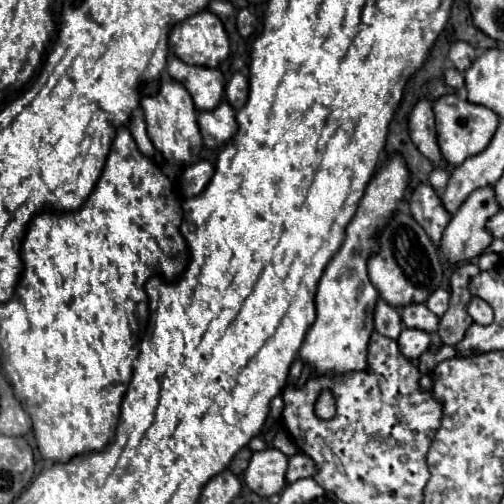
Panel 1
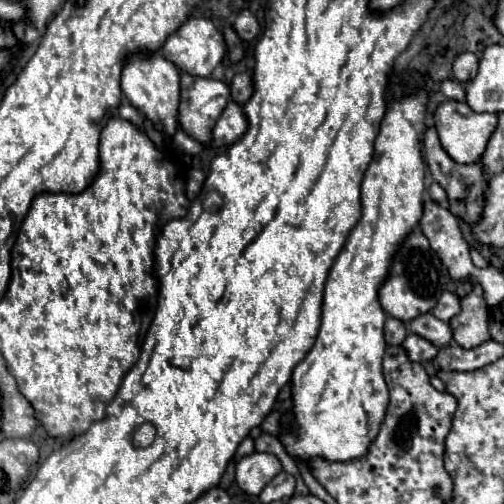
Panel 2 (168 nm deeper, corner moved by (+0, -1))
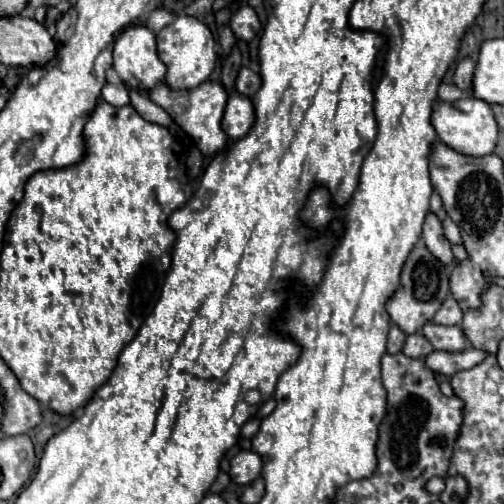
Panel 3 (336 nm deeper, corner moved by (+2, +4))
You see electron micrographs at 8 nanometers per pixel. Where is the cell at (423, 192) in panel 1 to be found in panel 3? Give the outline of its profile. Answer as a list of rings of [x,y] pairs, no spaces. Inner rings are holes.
[[[429,212],[423,224],[423,242],[427,244],[427,248],[433,252],[433,256],[437,256],[443,264],[453,264],[455,256],[451,252],[451,242],[445,238],[443,234],[443,224],[437,218],[437,214]]]

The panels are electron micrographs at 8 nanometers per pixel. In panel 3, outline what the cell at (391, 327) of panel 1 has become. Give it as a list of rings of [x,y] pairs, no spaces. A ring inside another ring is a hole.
[[[391,324],[387,336],[387,352],[401,352],[403,342],[405,342],[405,332],[397,324]]]

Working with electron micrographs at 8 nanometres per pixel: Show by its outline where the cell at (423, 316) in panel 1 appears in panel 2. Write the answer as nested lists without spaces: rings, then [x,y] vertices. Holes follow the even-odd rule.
[[[425,313],[425,315],[419,315],[417,319],[413,319],[409,323],[409,329],[417,335],[421,335],[423,339],[431,341],[435,347],[445,347],[451,343],[453,339],[453,333],[451,333],[451,327],[449,323],[445,321],[439,321],[437,317],[433,317],[431,313]]]

